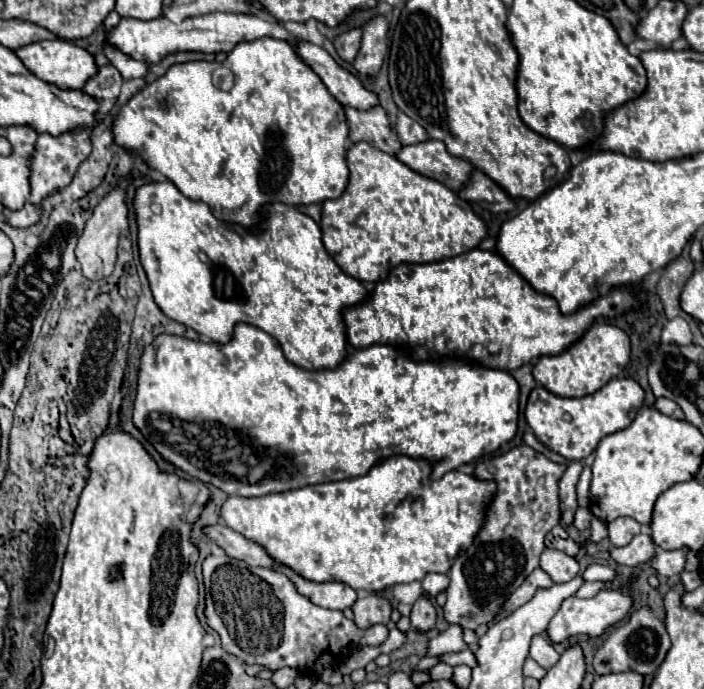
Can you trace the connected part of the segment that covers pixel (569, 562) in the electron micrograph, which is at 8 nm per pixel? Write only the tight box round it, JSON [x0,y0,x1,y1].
[541,548,581,584]

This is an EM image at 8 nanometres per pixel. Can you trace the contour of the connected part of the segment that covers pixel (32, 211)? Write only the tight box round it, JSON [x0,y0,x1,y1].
[5,128,93,228]

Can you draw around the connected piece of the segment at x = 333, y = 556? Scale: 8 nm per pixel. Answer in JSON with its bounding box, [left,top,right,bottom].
[221,456,495,592]

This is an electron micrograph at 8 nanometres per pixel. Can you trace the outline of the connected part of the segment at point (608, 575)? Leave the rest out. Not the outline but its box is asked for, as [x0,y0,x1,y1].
[583,564,617,582]

